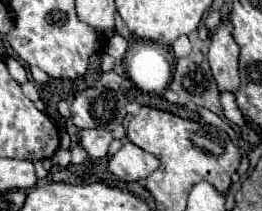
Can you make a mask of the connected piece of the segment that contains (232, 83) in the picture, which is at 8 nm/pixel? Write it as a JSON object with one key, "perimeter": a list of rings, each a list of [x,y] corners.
{"perimeter":[[[226,18],[218,28],[218,32],[212,36],[212,44],[208,52],[212,74],[220,92],[236,94],[236,90],[240,88],[238,54],[240,54],[240,48],[232,38],[230,18]]]}

